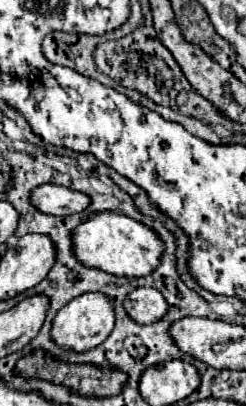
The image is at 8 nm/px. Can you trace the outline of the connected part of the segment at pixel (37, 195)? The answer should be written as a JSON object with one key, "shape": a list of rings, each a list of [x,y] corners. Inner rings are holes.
{"shape":[[[38,185],[30,193],[30,203],[46,215],[72,215],[88,207],[90,199],[84,193],[60,185]]]}

